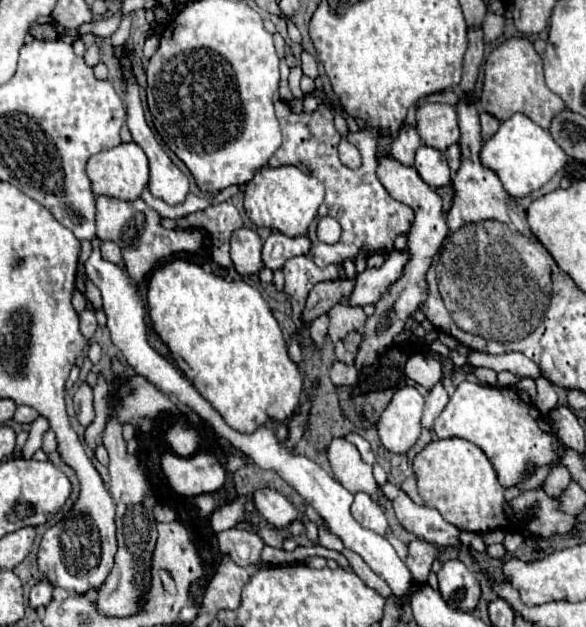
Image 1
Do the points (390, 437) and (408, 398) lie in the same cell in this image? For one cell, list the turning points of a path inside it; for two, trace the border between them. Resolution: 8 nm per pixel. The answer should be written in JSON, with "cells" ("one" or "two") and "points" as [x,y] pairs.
{"cells":"one","points":[[391,437]]}

